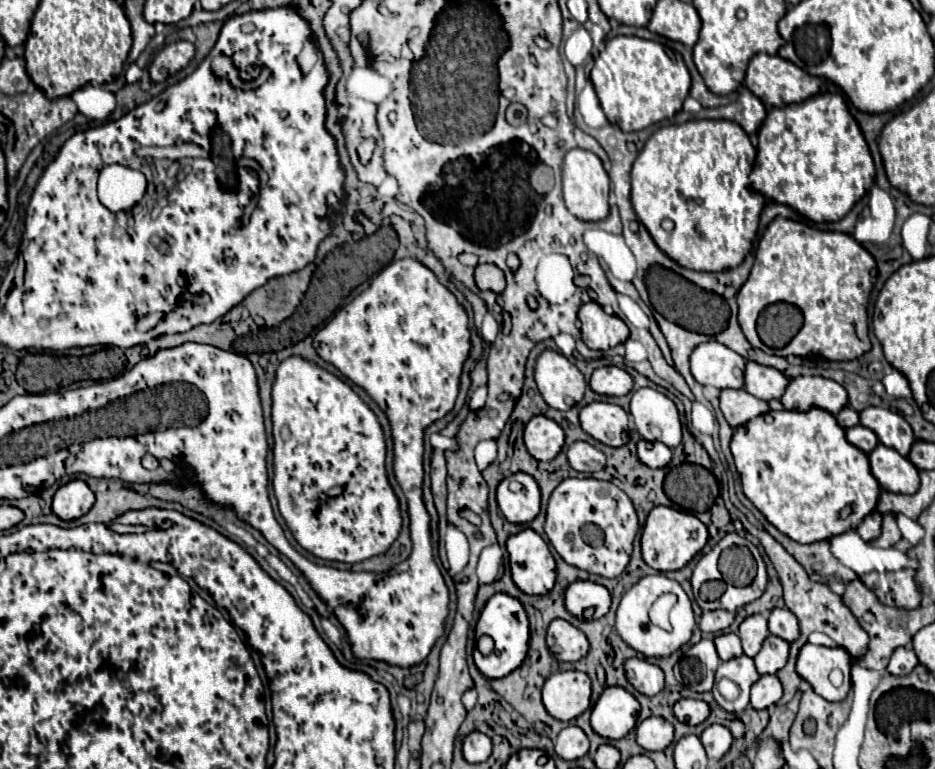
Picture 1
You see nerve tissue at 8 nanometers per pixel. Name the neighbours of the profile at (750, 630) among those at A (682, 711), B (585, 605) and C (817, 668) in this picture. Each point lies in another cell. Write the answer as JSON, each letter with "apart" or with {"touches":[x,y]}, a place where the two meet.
{"A":"apart","B":"apart","C":"apart"}

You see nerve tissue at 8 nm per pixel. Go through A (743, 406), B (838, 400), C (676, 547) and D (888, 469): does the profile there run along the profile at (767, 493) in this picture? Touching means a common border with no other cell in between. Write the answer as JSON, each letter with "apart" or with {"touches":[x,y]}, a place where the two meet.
{"A":{"touches":[752,417]},"B":{"touches":[810,409]},"C":"apart","D":{"touches":[872,473]}}

